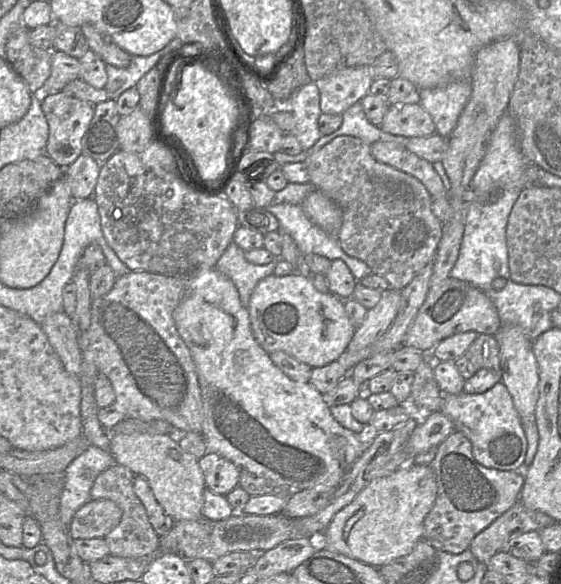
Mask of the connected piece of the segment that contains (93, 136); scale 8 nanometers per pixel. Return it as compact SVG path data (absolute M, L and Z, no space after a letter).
M109 99L96 104L93 118L82 140L82 155L103 164L119 151L117 125L120 118L116 100Z

